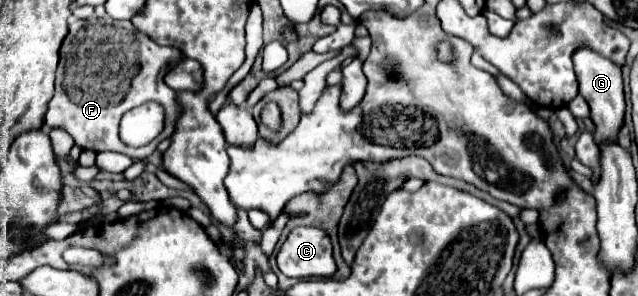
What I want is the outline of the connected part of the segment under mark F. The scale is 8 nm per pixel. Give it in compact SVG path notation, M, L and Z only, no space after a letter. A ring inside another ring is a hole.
M108 16L84 22L76 20L70 24L70 32L60 48L62 64L56 80L56 94L46 112L46 130L60 126L82 148L96 152L114 150L132 160L146 160L164 138L174 134L176 122L182 114L182 104L176 100L176 92L172 92L162 80L166 68L182 58L184 56L176 48L154 44L154 40L144 36L144 32L138 32L130 20L116 22ZM150 100L160 102L166 108L166 126L162 134L146 146L126 146L118 136L122 114Z

